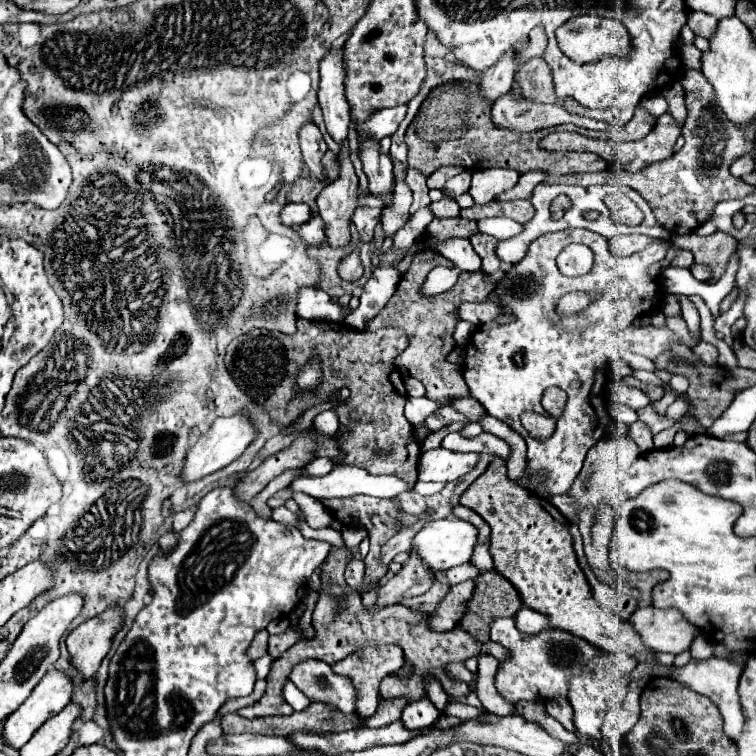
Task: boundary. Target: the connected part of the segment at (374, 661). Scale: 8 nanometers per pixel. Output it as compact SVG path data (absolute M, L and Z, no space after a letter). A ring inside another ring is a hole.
M380 644L358 650L344 660L332 664L334 672L346 674L354 680L358 694L356 714L372 716L380 702L380 682L384 676L392 674L404 662L404 652L398 644Z

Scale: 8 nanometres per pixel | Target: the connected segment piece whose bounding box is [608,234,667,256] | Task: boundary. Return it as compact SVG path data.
M626 234L626 236L610 238L608 244L610 244L612 254L616 254L616 256L630 256L630 254L634 254L638 250L644 250L646 246L654 244L659 239L666 240L667 238L648 238L648 236L642 236L642 234Z

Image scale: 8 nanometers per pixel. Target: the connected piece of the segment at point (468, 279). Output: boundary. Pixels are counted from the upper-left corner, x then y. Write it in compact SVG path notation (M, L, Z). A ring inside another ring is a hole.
M424 250L424 252L416 254L408 272L400 278L394 296L384 306L384 310L380 310L380 314L366 324L366 330L378 330L378 328L386 328L386 326L404 330L408 334L410 346L400 354L400 368L406 368L412 378L418 378L424 384L424 388L428 390L428 398L432 402L446 404L452 398L470 396L468 386L462 376L461 365L445 361L454 348L452 332L454 332L454 326L458 320L456 308L462 300L484 302L486 296L494 290L494 284L486 282L486 276L480 270L478 272L460 272L458 282L448 292L442 292L436 296L426 296L420 292L420 288L426 280L428 270L432 270L434 266L454 268L454 264L448 258L444 258L442 254L438 254L436 250Z

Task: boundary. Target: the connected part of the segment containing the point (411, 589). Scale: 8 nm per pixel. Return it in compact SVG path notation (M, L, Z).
M412 552L410 560L404 564L404 568L392 578L388 580L384 586L380 586L376 590L378 600L374 604L376 610L398 604L402 598L406 596L418 596L422 592L426 592L432 584L432 576L428 574L426 564Z

